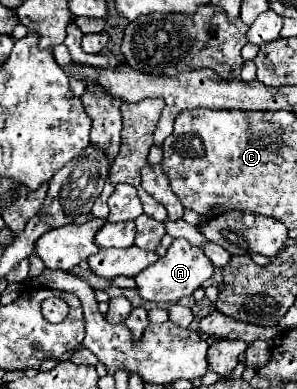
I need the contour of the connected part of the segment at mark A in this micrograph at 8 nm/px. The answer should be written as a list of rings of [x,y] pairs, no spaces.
[[[175,239],[171,243],[171,247],[167,249],[167,253],[163,257],[159,257],[157,263],[149,265],[147,269],[143,269],[137,275],[137,289],[139,295],[145,301],[157,301],[157,303],[173,303],[185,295],[193,295],[193,291],[203,285],[203,281],[211,279],[215,273],[213,263],[209,261],[209,257],[203,253],[201,247],[193,247],[187,239]]]

